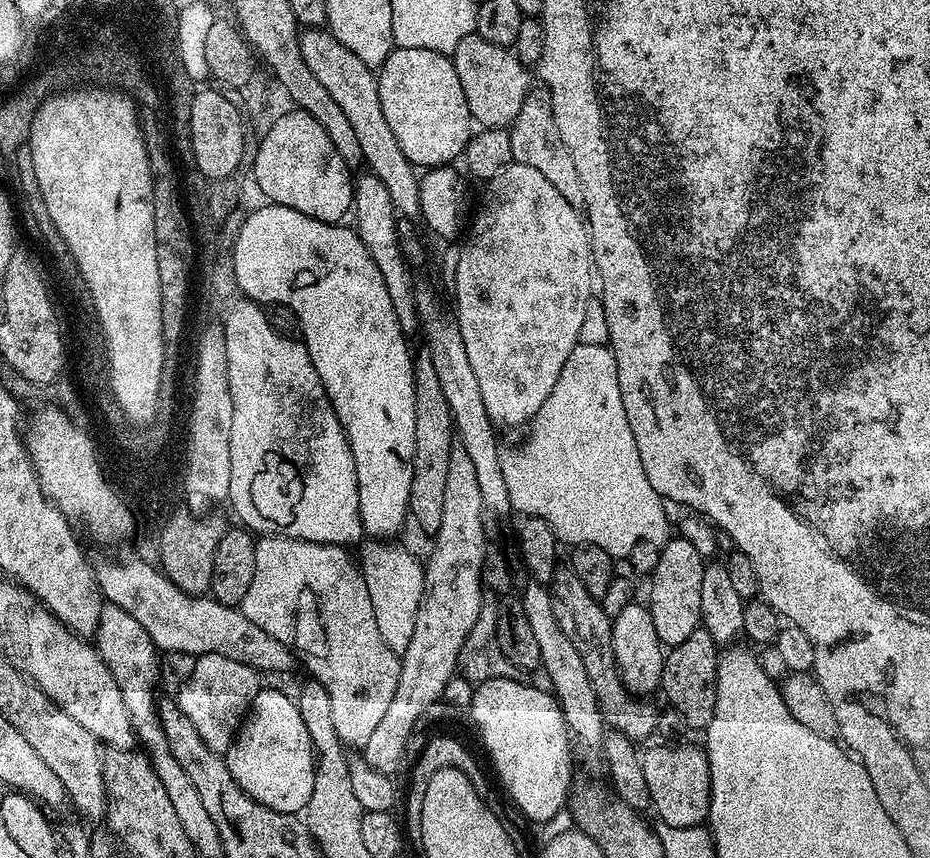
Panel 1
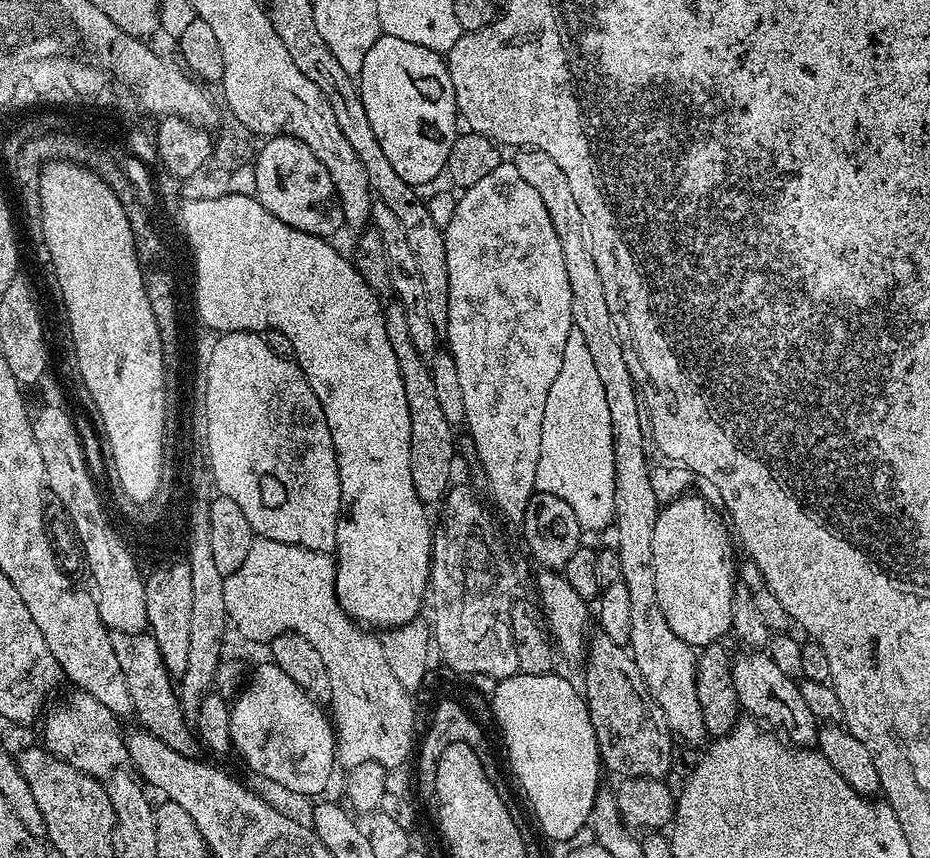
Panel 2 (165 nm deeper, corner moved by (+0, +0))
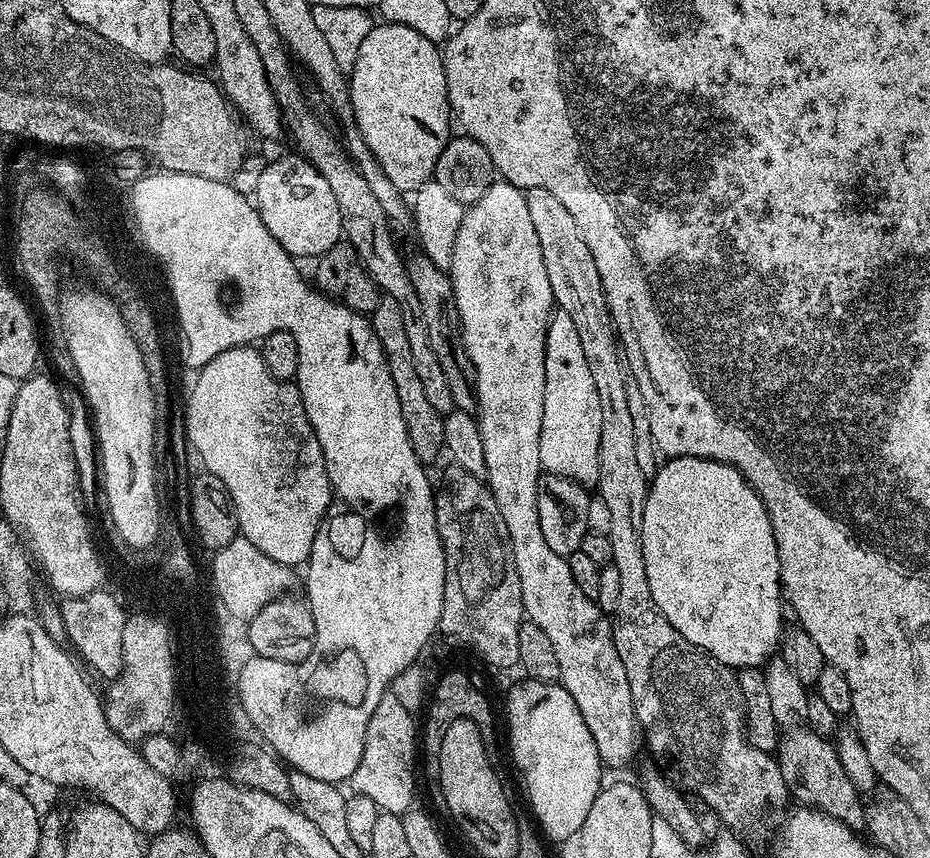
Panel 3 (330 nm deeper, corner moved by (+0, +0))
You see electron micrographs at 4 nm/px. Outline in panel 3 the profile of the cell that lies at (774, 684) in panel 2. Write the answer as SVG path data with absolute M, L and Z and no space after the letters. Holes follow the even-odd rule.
M806 726L789 729L785 734L787 735L785 737L783 735L779 741L776 757L789 795L801 805L814 808L825 816L842 821L852 831L863 831L866 808L861 804L860 793L850 782L842 762L838 760L835 745L827 737L818 735Z

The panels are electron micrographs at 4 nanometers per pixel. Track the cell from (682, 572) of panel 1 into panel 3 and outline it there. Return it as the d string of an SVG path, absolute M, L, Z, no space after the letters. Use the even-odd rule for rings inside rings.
M674 456L665 459L650 480L648 497L642 510L640 533L642 534L642 558L646 558L646 578L650 581L650 594L654 594L654 602L658 606L658 610L662 610L662 614L668 619L670 626L674 626L674 630L678 630L678 634L682 634L682 638L686 638L686 642L690 642L733 670L760 668L777 655L780 638L786 627L786 621L784 621L786 608L782 603L778 548L774 542L774 530L770 526L770 514L760 495L752 489L750 482L740 471L726 462L718 462L701 456Z

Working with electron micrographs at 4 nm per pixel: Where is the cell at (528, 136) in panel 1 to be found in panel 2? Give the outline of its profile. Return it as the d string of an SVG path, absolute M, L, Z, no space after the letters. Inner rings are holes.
M525 147L515 153L514 163L518 174L534 190L538 192L554 224L558 234L558 242L562 246L562 259L566 262L566 278L570 280L570 314L572 326L582 330L582 338L590 349L594 367L598 369L598 378L602 381L602 390L606 390L606 406L610 409L611 439L614 442L614 482L618 487L614 490L614 531L618 536L618 546L615 550L621 559L621 580L624 582L630 596L630 632L626 645L638 666L638 674L642 674L642 682L646 682L652 701L662 710L668 723L668 731L673 737L685 740L688 744L703 745L706 740L702 712L696 690L696 657L692 645L682 642L674 630L666 622L662 610L658 606L658 594L654 590L654 570L652 569L652 543L654 542L654 522L662 507L655 500L653 487L650 486L650 461L644 454L646 444L646 428L642 421L638 393L632 381L630 370L626 370L626 358L622 358L622 346L616 341L616 330L612 326L610 310L606 310L606 293L602 290L602 278L598 278L598 270L594 266L594 258L588 249L588 239L584 236L582 214L578 210L578 202L574 202L574 194L570 194L570 182L566 182L566 174L550 158L550 154L539 152L537 148Z

